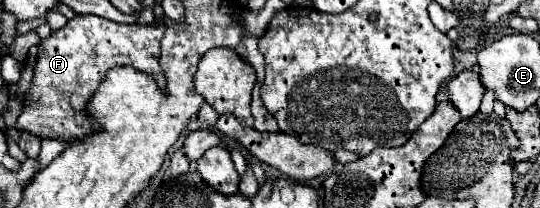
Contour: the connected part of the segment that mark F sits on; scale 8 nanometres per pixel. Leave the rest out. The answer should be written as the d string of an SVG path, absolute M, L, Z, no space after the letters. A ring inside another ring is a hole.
M74 16L68 24L50 38L42 40L38 50L38 64L34 70L32 86L26 96L26 106L18 116L16 128L28 130L38 138L74 140L102 130L102 126L88 114L88 102L106 78L106 70L116 66L132 66L150 74L162 92L166 80L158 66L160 40L166 32L164 24L116 24L100 16Z

